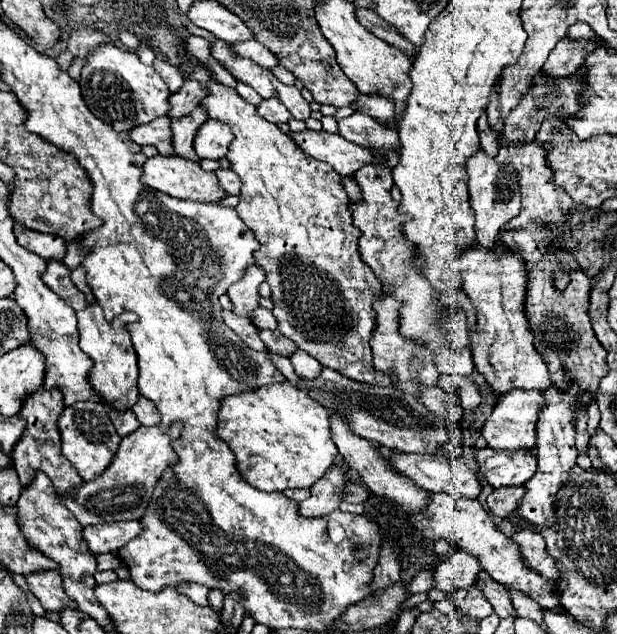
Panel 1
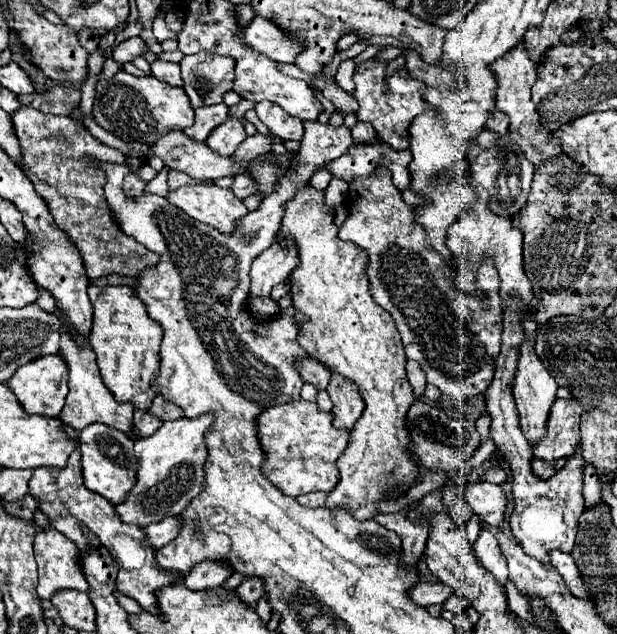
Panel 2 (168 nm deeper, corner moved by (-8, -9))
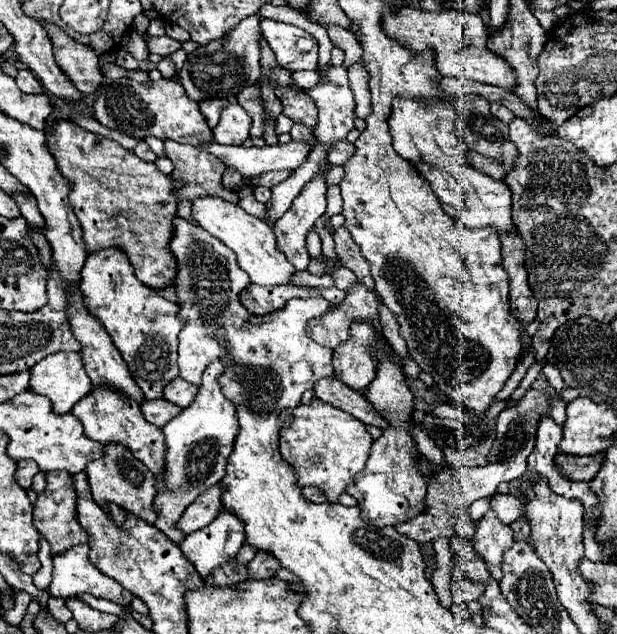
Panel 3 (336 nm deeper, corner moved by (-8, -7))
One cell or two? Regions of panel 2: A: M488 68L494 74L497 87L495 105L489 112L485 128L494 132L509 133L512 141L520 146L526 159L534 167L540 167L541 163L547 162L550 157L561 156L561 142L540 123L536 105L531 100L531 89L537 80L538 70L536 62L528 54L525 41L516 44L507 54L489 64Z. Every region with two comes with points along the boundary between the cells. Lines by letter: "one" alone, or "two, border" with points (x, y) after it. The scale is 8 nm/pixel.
A: two, border (495, 104), (508, 117), (509, 132)

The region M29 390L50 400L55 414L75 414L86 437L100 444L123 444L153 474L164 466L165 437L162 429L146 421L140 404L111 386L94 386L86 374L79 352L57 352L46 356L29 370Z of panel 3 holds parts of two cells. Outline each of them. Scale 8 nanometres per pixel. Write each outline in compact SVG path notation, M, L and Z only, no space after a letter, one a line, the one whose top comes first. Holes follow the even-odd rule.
M57 352L46 356L39 363L34 364L29 370L29 390L38 395L46 396L50 400L55 414L66 414L72 411L76 402L88 395L93 386L86 374L79 352Z
M93 386L85 398L74 404L71 414L75 414L82 423L86 437L102 445L123 444L153 474L158 474L163 469L165 437L162 429L146 421L140 411L140 404L121 394L119 390L114 390L111 386Z

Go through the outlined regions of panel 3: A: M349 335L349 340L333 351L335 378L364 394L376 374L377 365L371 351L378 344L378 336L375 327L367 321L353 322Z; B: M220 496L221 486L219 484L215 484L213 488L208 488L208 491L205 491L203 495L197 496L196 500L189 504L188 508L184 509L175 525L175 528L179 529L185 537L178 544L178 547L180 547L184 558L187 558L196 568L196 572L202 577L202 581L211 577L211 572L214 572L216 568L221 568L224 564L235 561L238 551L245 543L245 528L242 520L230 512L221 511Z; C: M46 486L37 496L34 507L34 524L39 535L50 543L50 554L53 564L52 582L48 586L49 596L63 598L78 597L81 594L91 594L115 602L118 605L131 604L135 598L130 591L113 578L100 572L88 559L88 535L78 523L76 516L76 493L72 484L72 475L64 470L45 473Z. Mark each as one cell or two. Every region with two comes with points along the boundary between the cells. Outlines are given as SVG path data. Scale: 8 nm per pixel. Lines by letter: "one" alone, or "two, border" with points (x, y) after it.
A: one
B: two, border (221, 511), (209, 523), (198, 530), (190, 532), (185, 537)
C: two, border (86, 544), (71, 545), (58, 554), (51, 556)

